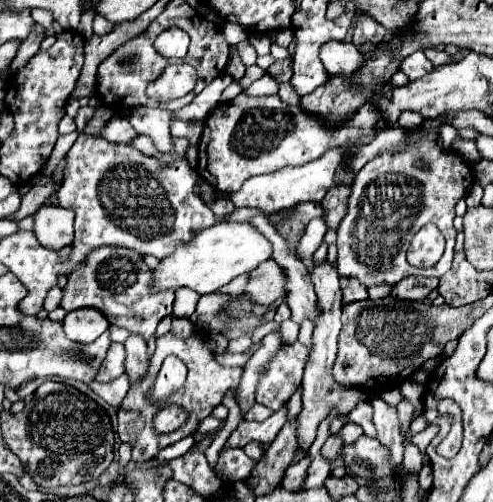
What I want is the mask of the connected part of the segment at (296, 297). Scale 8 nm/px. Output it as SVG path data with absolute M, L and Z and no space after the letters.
M264 215L252 217L250 223L256 229L260 229L272 241L272 247L274 247L272 259L286 271L286 277L288 277L288 283L286 283L286 293L288 293L286 295L286 303L292 309L292 317L290 319L294 323L302 323L306 319L316 323L318 315L320 315L318 313L318 297L314 293L314 285L310 281L306 265L288 251L286 241L276 233L272 223Z

